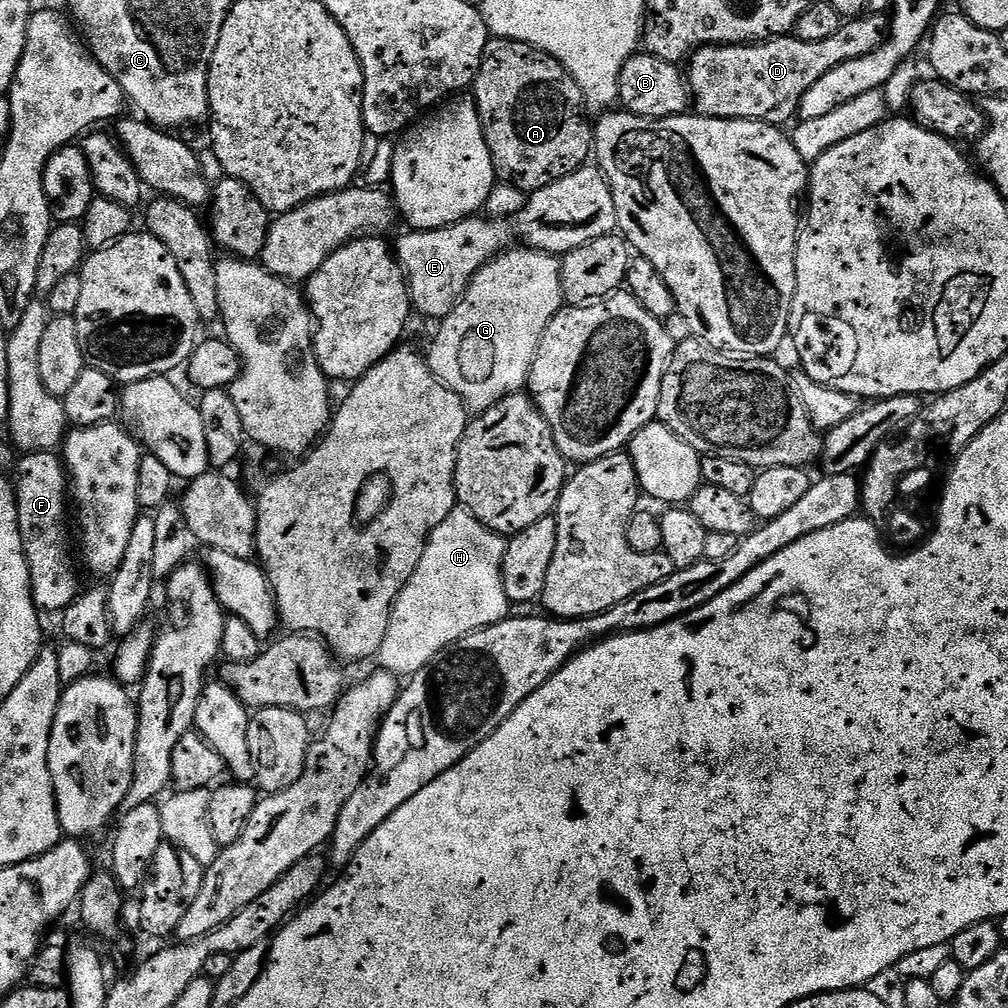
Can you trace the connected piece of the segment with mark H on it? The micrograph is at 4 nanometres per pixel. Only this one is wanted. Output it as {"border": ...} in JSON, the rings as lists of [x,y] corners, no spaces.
{"border":[[[459,506],[450,514],[446,514],[445,520],[430,534],[426,550],[422,550],[418,570],[414,570],[410,582],[406,582],[406,586],[394,602],[386,626],[386,638],[382,638],[382,646],[378,653],[379,667],[385,672],[392,672],[397,678],[411,678],[417,672],[425,671],[437,656],[463,636],[505,619],[509,615],[508,608],[510,609],[508,595],[502,586],[505,554],[505,537],[482,526],[482,522],[474,518],[474,514]]]}

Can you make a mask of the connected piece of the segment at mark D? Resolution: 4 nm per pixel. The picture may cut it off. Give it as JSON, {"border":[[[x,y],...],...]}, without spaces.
{"border":[[[861,14],[845,22],[842,30],[838,30],[834,38],[826,38],[826,42],[802,42],[795,34],[789,34],[750,44],[705,44],[692,53],[686,64],[691,107],[699,115],[719,120],[760,120],[764,124],[784,126],[791,116],[799,113],[804,95],[814,82],[818,82],[818,78],[822,78],[822,74],[830,74],[838,66],[878,50],[888,35],[889,27],[887,15]]]}

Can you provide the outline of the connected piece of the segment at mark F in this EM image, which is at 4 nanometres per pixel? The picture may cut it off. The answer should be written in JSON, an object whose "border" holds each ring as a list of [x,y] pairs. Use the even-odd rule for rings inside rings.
{"border":[[[25,453],[14,469],[14,487],[18,506],[19,534],[31,572],[32,600],[39,611],[61,613],[75,603],[80,594],[78,578],[70,566],[66,506],[70,480],[57,453]]]}

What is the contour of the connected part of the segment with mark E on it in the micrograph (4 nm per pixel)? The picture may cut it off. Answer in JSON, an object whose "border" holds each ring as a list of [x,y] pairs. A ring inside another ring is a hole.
{"border":[[[585,166],[550,186],[539,188],[525,199],[523,210],[511,218],[480,219],[460,220],[449,228],[429,232],[408,230],[400,241],[395,241],[396,260],[408,281],[412,307],[419,315],[421,312],[433,322],[439,322],[451,314],[468,293],[472,279],[489,260],[495,260],[517,241],[537,252],[563,254],[594,238],[613,235],[618,228],[612,187],[596,166]]]}

